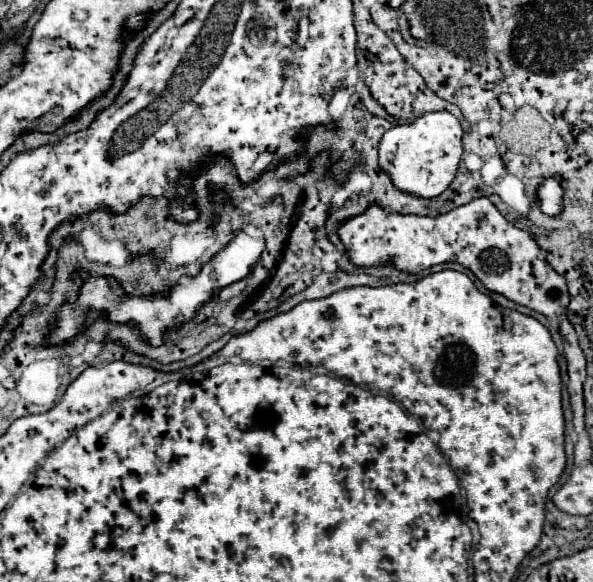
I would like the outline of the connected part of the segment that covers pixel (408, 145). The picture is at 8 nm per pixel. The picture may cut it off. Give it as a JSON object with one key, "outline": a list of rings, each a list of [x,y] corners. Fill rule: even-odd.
{"outline":[[[430,112],[412,124],[397,125],[384,133],[379,144],[379,164],[392,176],[396,188],[418,196],[436,196],[446,190],[460,158],[462,126],[450,112]]]}

